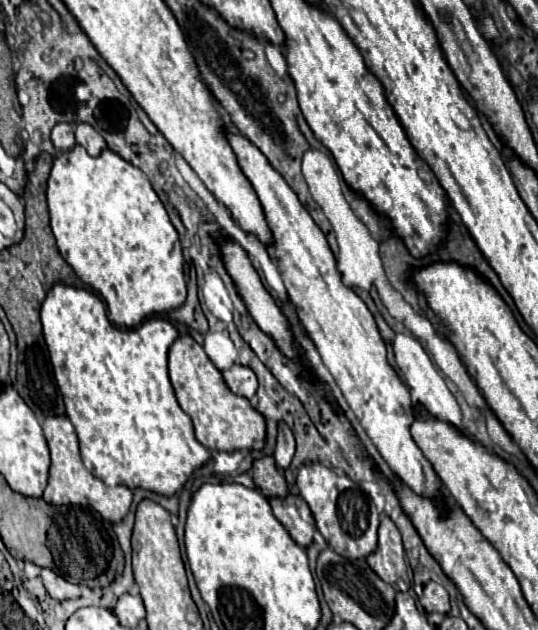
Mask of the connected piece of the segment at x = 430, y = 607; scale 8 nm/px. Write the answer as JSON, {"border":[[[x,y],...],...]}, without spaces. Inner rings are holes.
{"border":[[[428,582],[424,586],[424,594],[420,598],[420,604],[424,606],[426,612],[440,612],[440,614],[448,614],[450,612],[448,592],[444,590],[444,586],[440,586],[436,582]]]}

